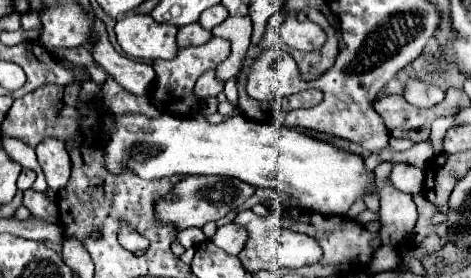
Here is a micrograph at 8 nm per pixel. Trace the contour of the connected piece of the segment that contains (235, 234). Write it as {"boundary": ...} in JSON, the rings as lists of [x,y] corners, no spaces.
{"boundary":[[[224,224],[220,228],[216,228],[214,236],[210,238],[210,242],[218,248],[222,248],[224,252],[232,254],[232,252],[240,252],[246,240],[246,232],[244,228],[236,226],[236,224]]]}

